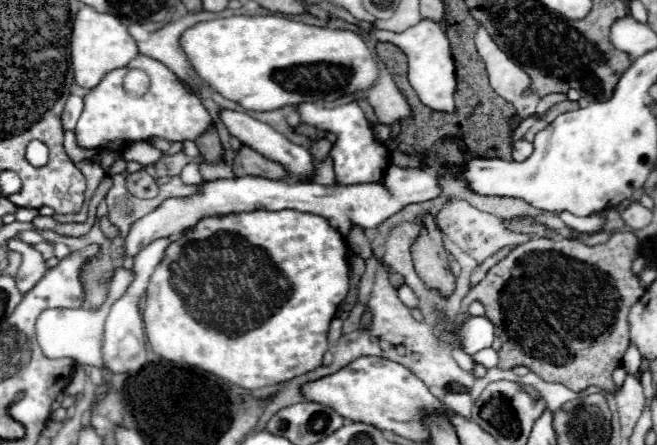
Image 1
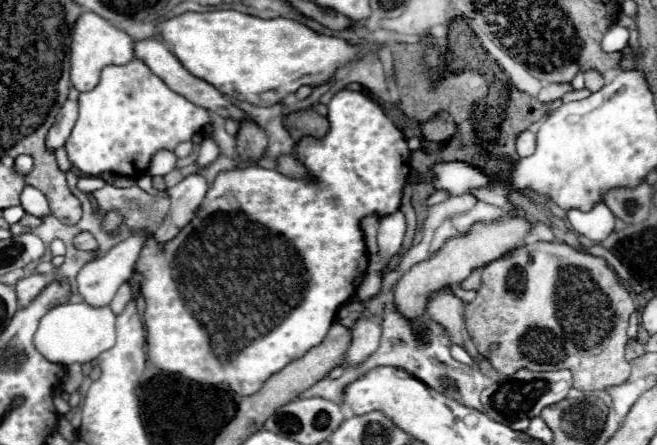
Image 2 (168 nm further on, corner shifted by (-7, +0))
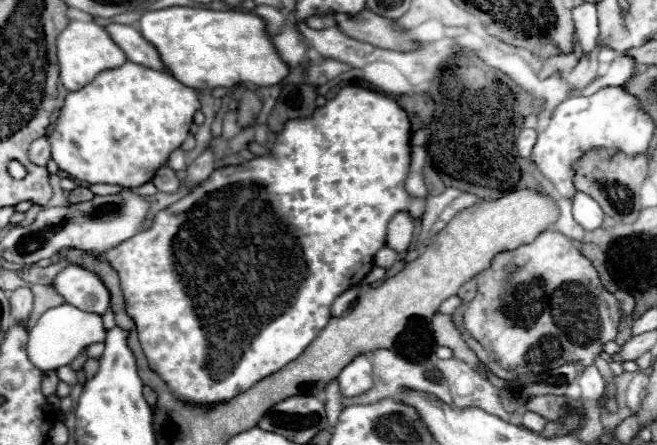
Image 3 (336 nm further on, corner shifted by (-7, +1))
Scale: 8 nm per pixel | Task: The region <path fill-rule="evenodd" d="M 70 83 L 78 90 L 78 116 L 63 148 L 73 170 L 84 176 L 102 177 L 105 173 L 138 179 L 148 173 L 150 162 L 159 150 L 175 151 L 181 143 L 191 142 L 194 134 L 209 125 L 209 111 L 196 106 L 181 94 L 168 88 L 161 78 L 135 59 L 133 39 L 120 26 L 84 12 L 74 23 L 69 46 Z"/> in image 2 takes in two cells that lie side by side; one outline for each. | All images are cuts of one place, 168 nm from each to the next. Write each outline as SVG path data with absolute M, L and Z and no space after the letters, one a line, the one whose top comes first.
M84 12L74 23L69 46L70 83L79 93L93 90L100 81L101 72L106 66L124 65L135 59L133 39L120 26L97 16L94 12Z
M133 59L128 64L106 66L98 85L78 96L78 116L63 148L73 170L84 176L102 177L105 173L138 179L148 173L150 162L159 150L175 151L181 143L191 142L194 134L209 125L209 111L196 106L181 94L168 88L161 78L149 71L144 63Z

